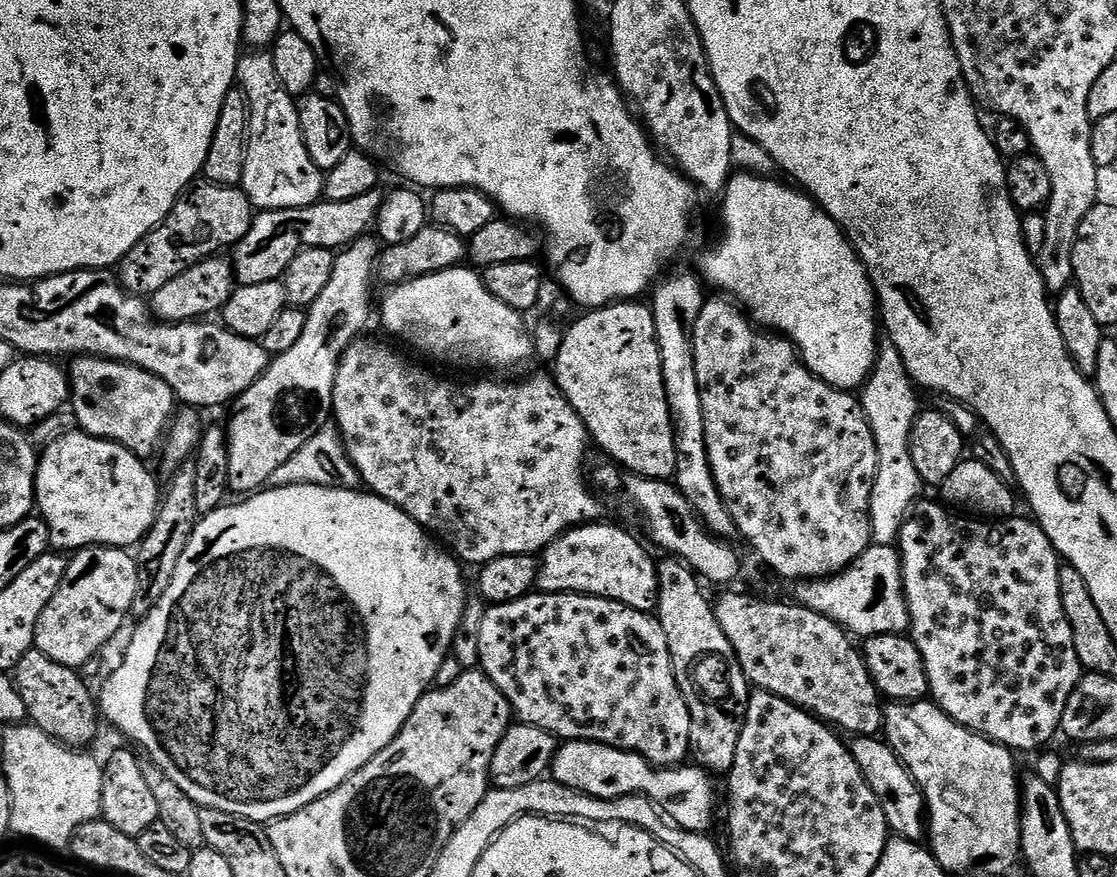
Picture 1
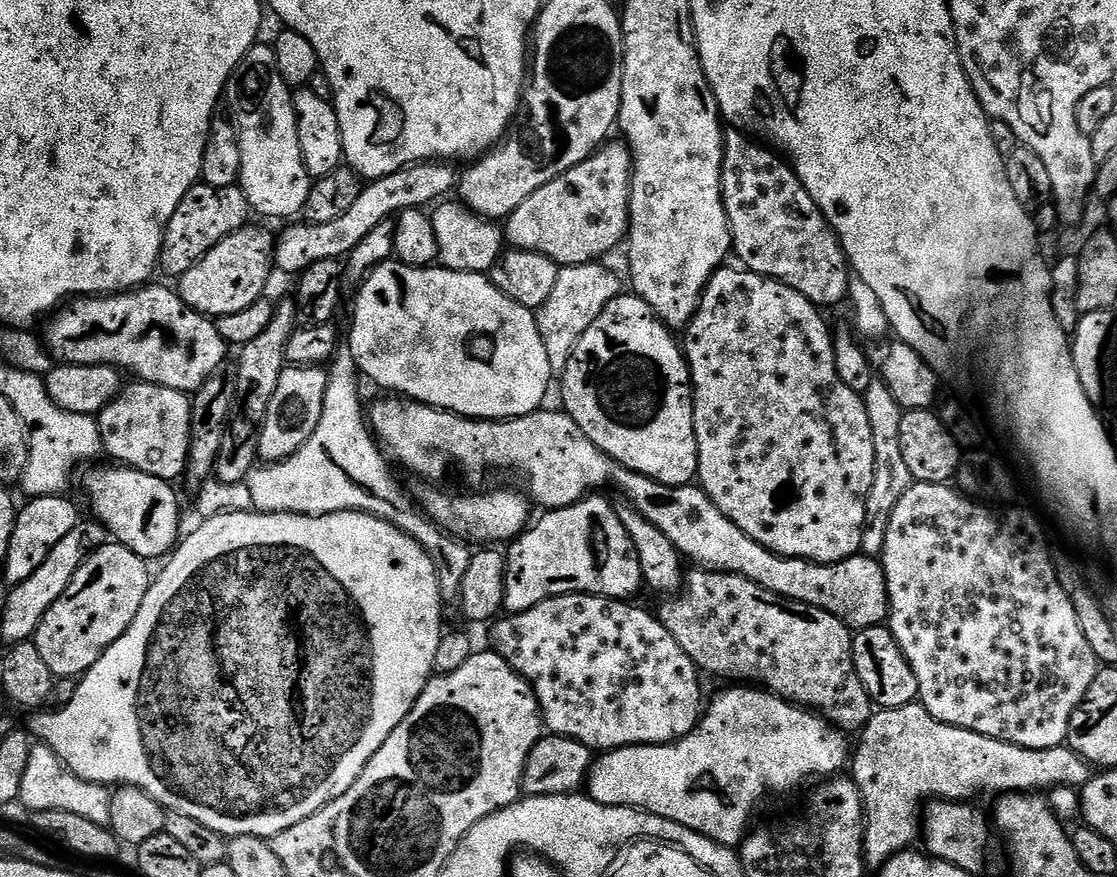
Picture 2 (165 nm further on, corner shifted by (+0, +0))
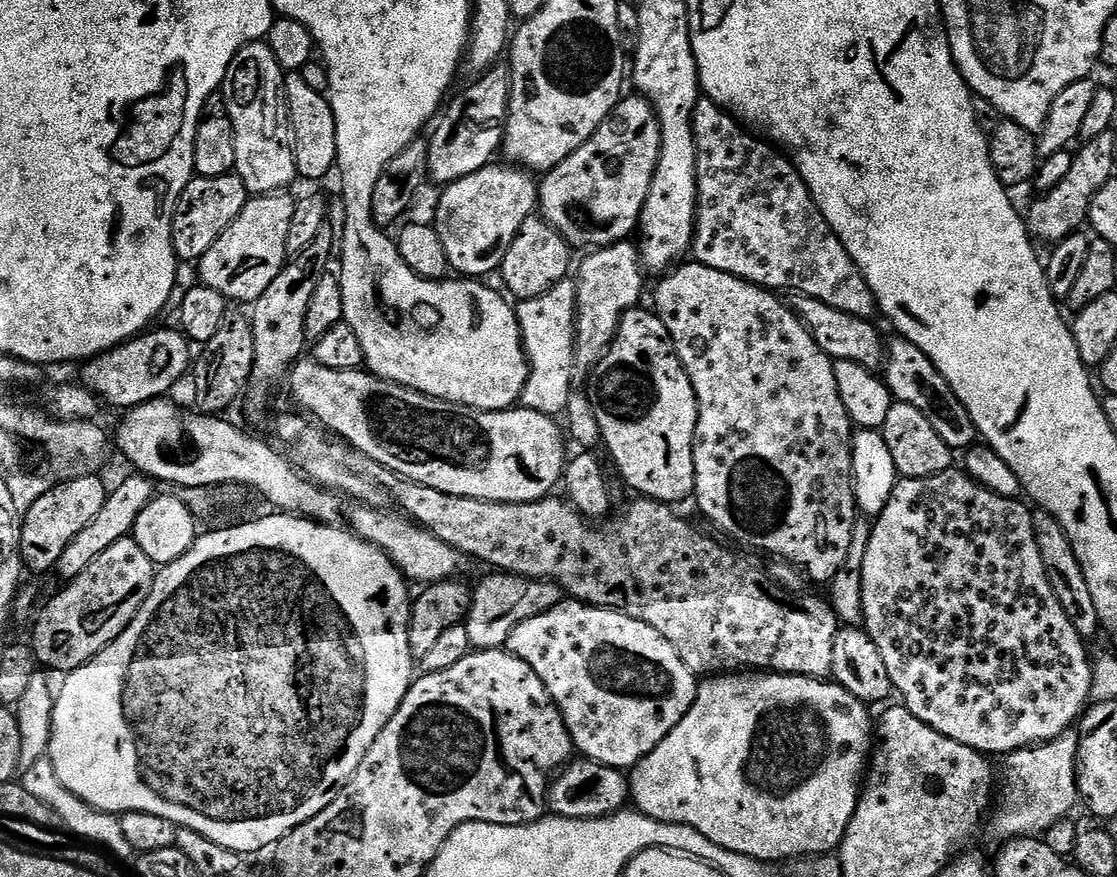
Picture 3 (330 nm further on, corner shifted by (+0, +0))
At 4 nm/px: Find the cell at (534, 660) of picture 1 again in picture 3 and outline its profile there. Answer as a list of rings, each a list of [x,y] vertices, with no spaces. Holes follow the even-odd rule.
[[[561,599],[560,603],[550,610],[534,618],[526,618],[526,622],[514,626],[506,648],[512,655],[522,658],[522,662],[526,662],[526,666],[530,666],[530,670],[534,670],[538,678],[542,678],[542,686],[546,686],[550,698],[556,703],[566,722],[566,730],[572,739],[573,749],[583,759],[602,762],[611,768],[631,770],[638,761],[646,758],[646,754],[650,754],[650,750],[654,750],[654,746],[658,746],[658,742],[662,742],[662,738],[666,738],[666,734],[670,734],[670,730],[674,730],[674,726],[678,726],[678,722],[682,722],[682,718],[686,718],[690,706],[694,706],[698,677],[688,669],[686,662],[682,662],[682,658],[678,658],[678,650],[674,650],[674,646],[670,646],[670,642],[666,642],[666,638],[662,638],[662,634],[658,634],[654,626],[646,626],[646,622],[638,622],[638,618],[630,618],[609,608],[599,608],[582,600]]]

